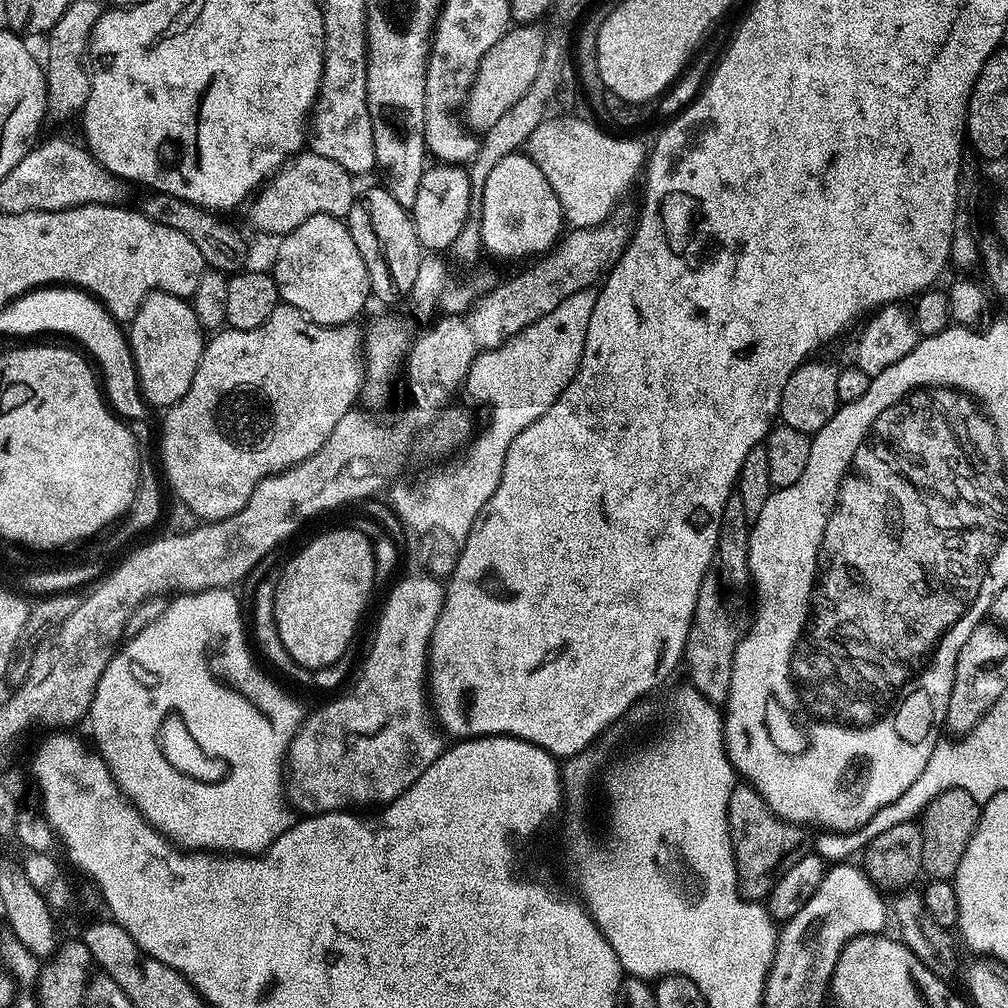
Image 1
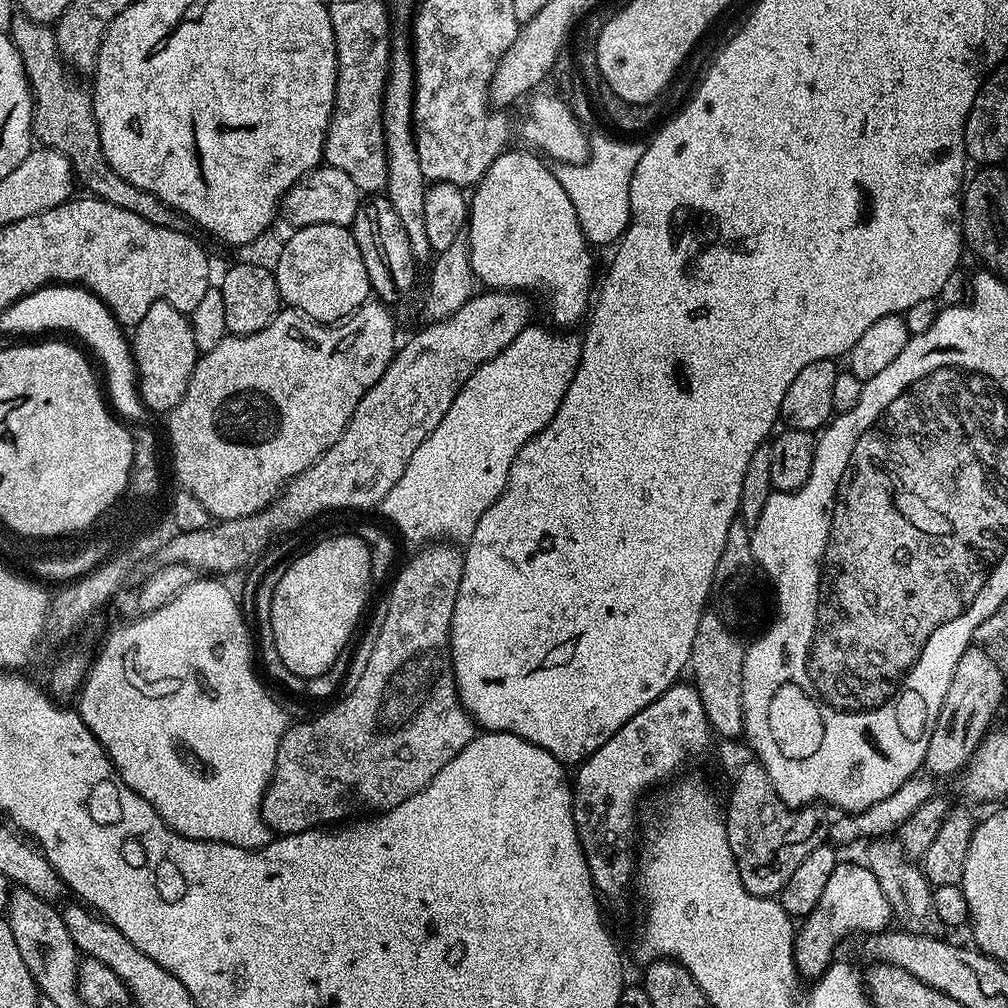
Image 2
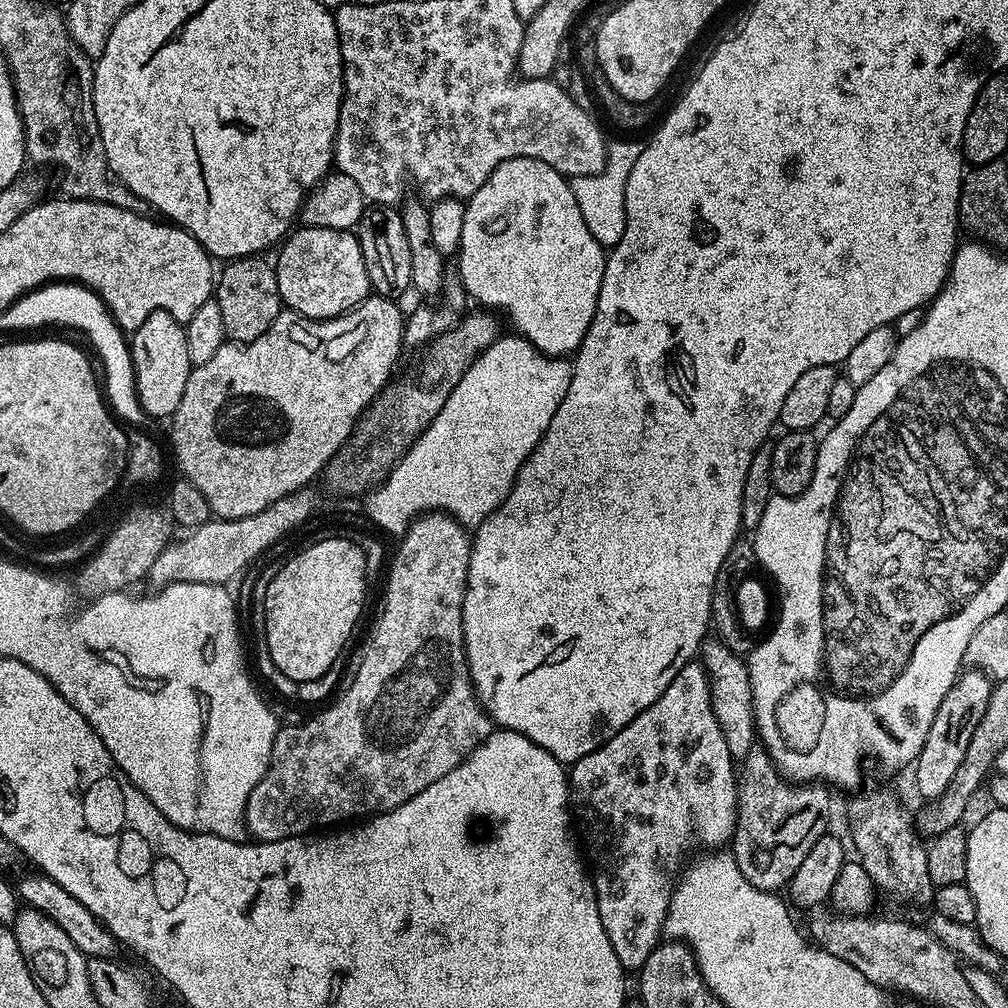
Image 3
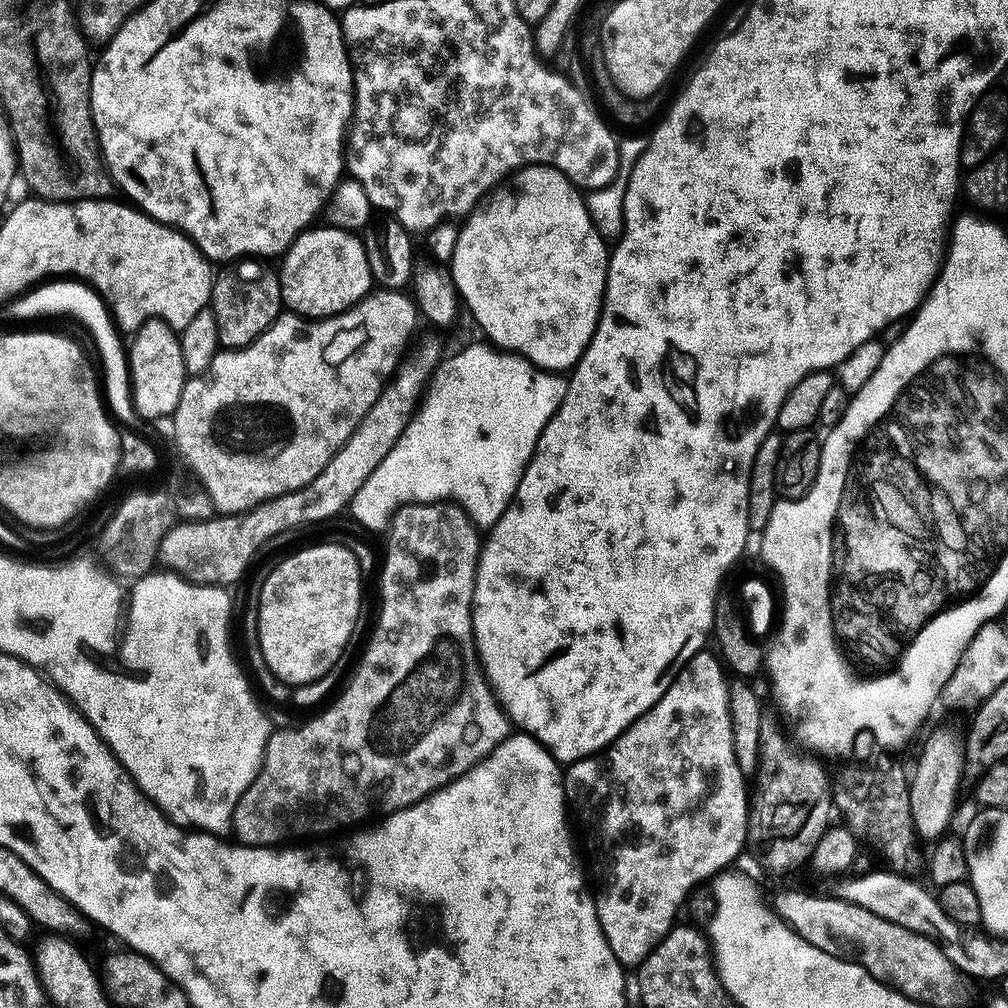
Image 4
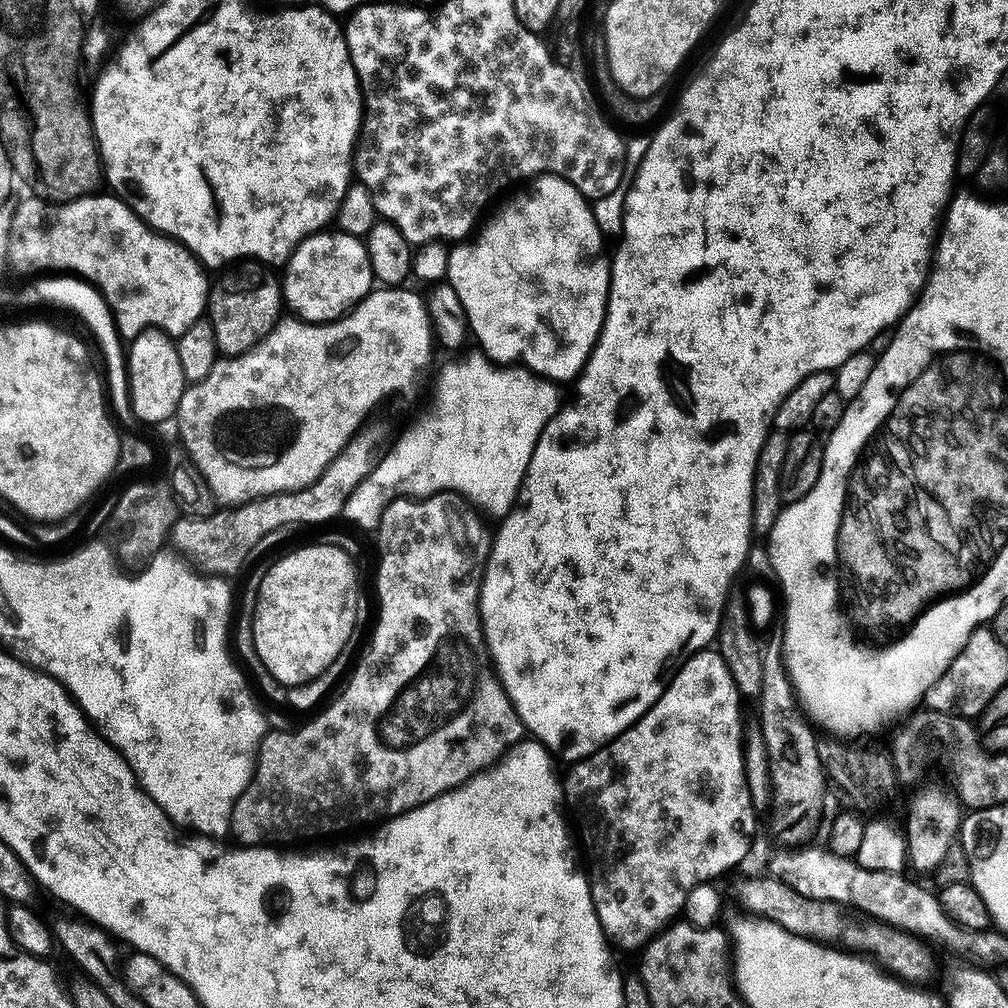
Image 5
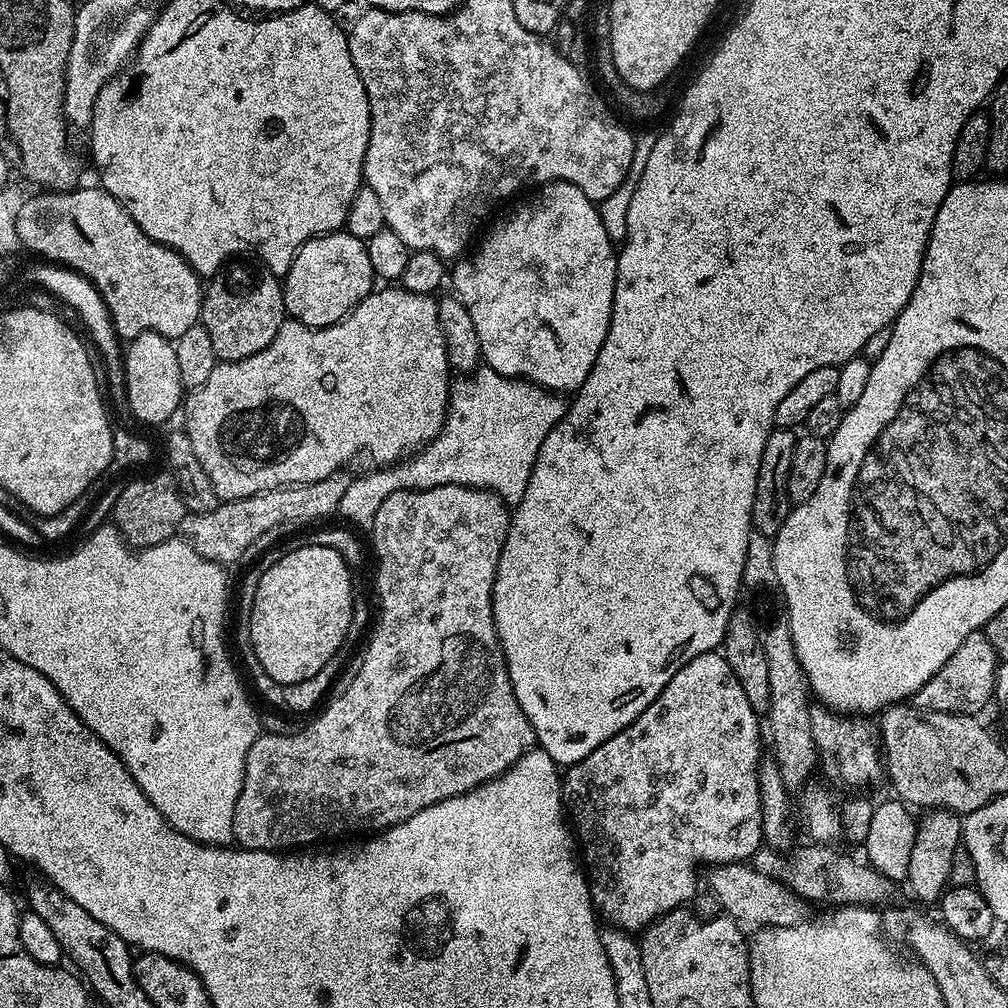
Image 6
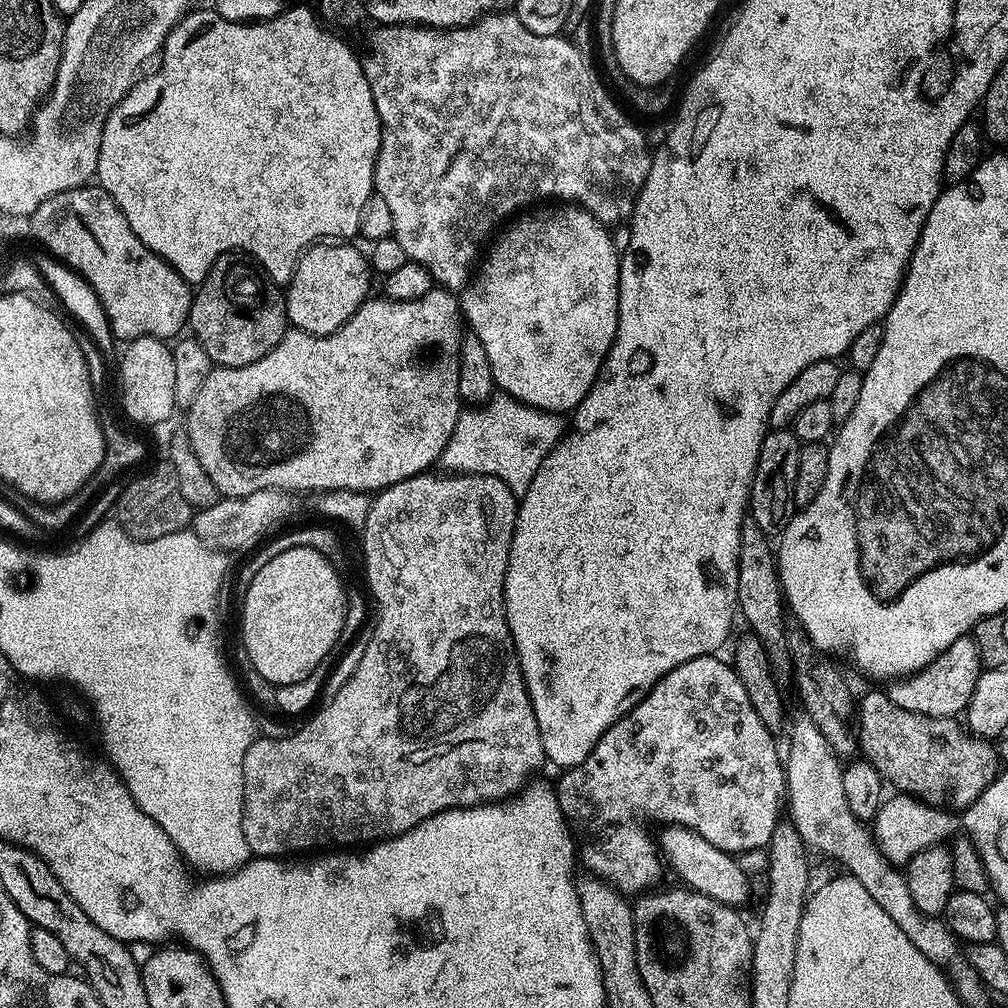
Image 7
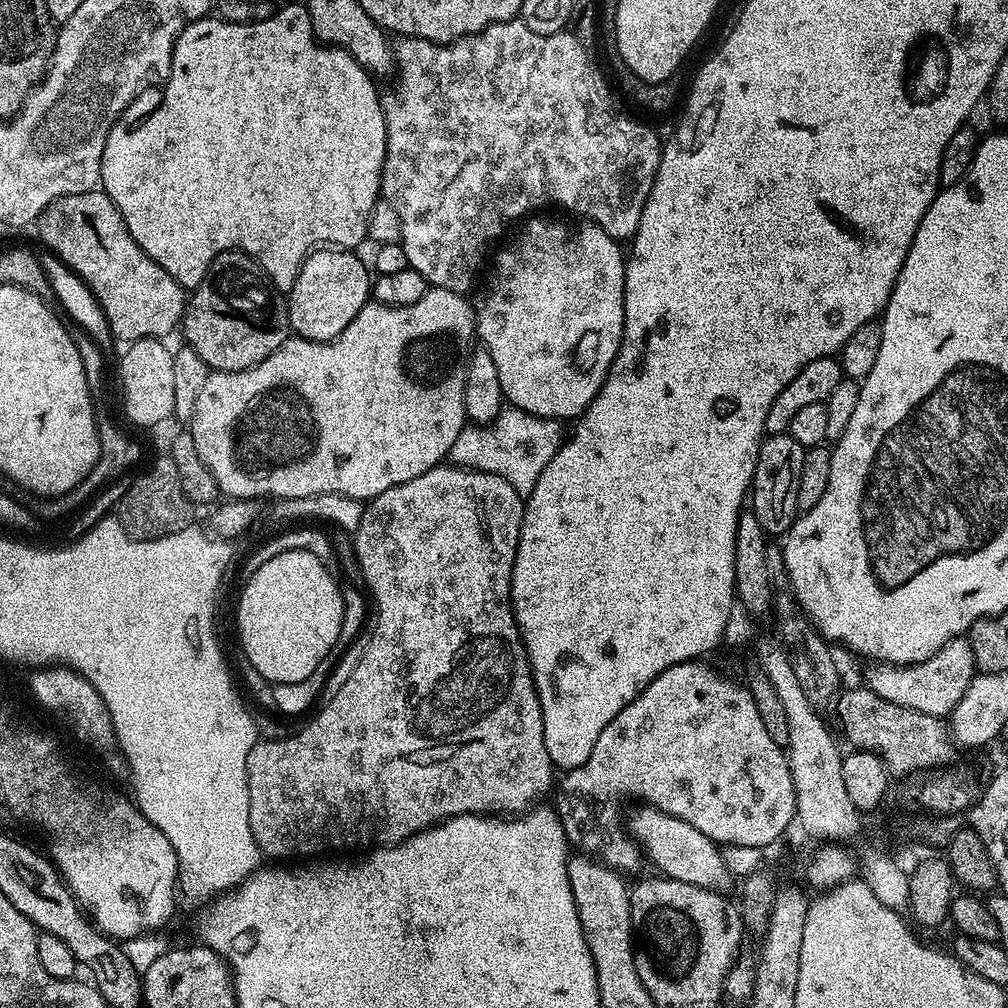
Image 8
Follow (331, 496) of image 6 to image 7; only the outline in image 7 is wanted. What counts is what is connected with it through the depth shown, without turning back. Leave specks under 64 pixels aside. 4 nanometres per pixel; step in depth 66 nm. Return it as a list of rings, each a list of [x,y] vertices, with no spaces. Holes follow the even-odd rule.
[[[286,488],[254,490],[254,494],[222,498],[214,506],[199,509],[191,519],[190,528],[197,538],[210,548],[225,554],[244,551],[247,553],[255,549],[269,535],[267,532],[275,524],[280,524],[295,514],[296,500],[298,500],[297,493],[290,492]]]

